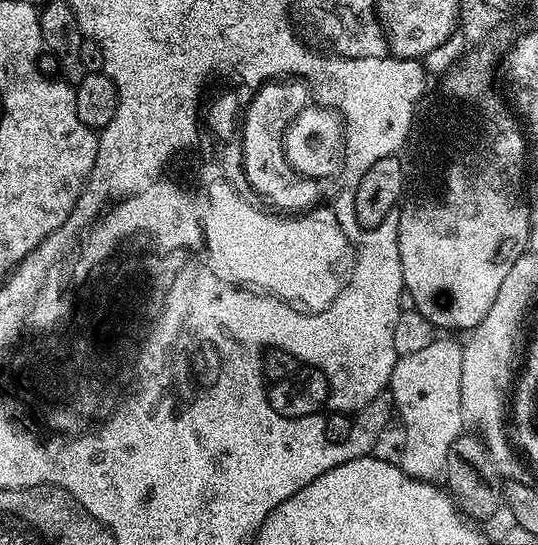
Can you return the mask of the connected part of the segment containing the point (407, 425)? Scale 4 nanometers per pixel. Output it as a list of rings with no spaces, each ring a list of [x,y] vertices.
[[[434,340],[420,352],[399,357],[390,377],[388,393],[405,433],[400,465],[408,476],[421,482],[433,483],[445,475],[446,465],[452,457],[450,449],[462,434],[462,348],[461,341]]]

